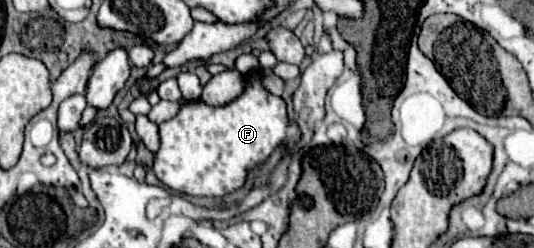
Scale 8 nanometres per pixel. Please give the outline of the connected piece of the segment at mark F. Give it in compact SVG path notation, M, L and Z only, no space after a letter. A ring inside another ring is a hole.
M257 72L251 74L247 90L235 102L219 108L207 106L205 102L187 102L175 118L159 124L159 132L161 148L155 156L153 172L167 188L189 196L223 196L241 188L249 168L255 168L265 162L277 146L285 144L285 148L291 150L291 146L299 140L297 124L287 120L285 102L263 88L261 76Z

